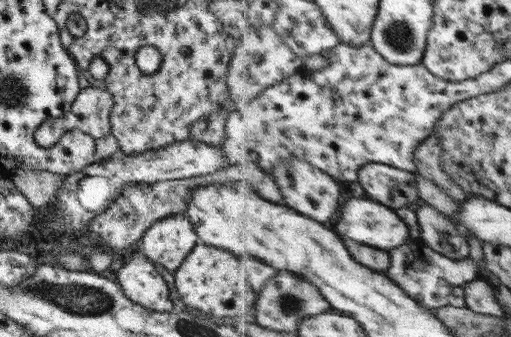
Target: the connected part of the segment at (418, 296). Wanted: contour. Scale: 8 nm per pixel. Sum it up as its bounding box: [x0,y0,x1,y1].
[385,239,480,310]

